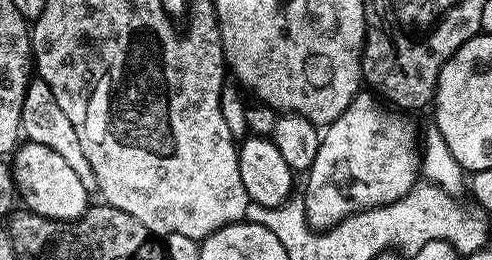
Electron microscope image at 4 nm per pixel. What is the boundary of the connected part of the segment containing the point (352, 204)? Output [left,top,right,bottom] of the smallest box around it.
[303,91,421,231]

